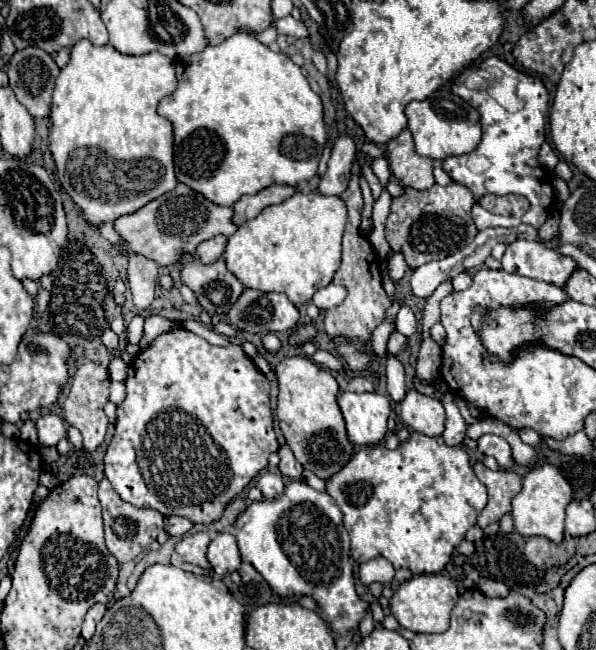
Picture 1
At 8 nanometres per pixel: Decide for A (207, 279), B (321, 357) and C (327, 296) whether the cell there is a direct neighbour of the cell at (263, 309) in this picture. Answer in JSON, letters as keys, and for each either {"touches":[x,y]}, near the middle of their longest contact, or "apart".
{"A":{"touches":[234,302]},"B":"apart","C":"apart"}

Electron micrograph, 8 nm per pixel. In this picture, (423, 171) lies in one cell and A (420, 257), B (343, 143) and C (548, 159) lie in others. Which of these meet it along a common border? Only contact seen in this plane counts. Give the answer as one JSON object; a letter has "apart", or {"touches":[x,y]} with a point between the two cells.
{"A":{"touches":[418,189]},"B":"apart","C":"apart"}

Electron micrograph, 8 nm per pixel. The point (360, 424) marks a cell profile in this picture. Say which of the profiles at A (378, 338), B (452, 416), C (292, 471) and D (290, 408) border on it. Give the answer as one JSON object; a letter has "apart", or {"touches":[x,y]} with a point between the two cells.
{"A":"apart","B":"apart","C":"apart","D":{"touches":[343,419]}}

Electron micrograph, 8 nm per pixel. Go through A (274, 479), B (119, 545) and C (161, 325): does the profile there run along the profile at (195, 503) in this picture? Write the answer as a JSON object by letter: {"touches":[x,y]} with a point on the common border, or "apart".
{"A":{"touches":[260,473]},"B":{"touches":[131,502]},"C":{"touches":[159,336]}}

